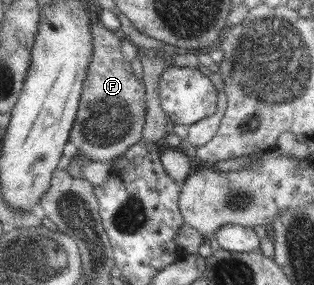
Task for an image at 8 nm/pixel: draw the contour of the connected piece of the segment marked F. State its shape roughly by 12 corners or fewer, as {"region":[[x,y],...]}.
{"region":[[94,21],[68,141],[113,162],[140,140],[144,82]]}

